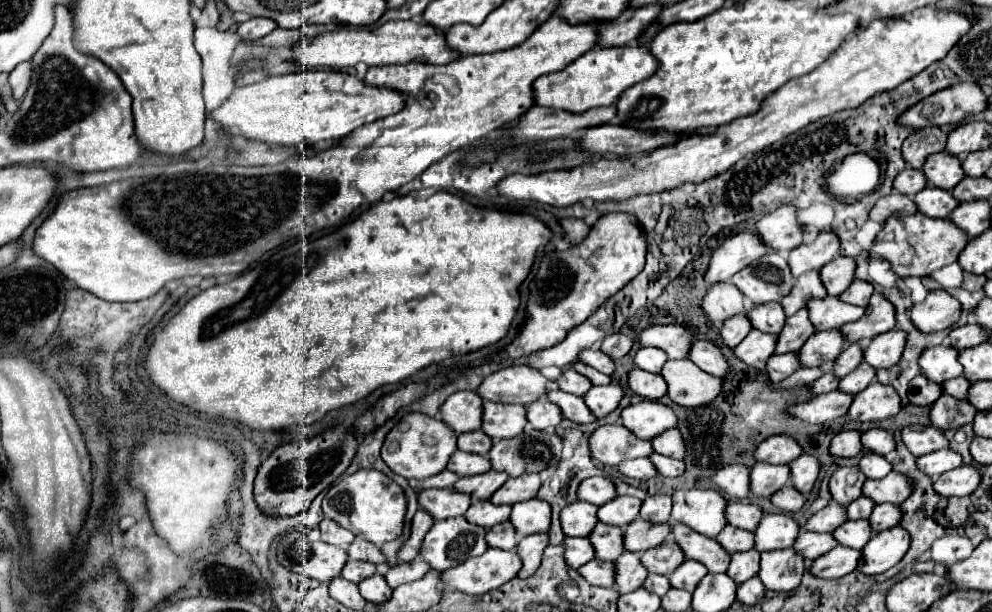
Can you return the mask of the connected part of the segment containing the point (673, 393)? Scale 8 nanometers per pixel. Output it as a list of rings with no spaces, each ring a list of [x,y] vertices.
[[[667,360],[661,376],[667,382],[669,398],[687,408],[705,406],[723,392],[723,380],[697,368],[693,360]]]

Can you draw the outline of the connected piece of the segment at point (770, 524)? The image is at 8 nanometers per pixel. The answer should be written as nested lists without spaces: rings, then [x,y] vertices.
[[[765,514],[755,530],[755,550],[791,548],[799,536],[799,524],[789,514]]]

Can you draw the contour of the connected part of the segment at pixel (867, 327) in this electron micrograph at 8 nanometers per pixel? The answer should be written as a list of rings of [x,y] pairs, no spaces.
[[[875,292],[869,300],[869,306],[865,308],[865,314],[857,322],[849,322],[841,328],[847,342],[867,342],[873,336],[879,336],[883,332],[889,332],[895,328],[895,316],[893,316],[893,304],[881,296],[881,292]]]

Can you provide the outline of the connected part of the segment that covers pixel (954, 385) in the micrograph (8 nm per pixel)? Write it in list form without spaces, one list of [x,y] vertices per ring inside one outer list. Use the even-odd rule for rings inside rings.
[[[957,376],[953,380],[947,380],[943,384],[943,390],[955,398],[967,398],[967,392],[969,392],[969,380],[965,380],[965,376]]]

